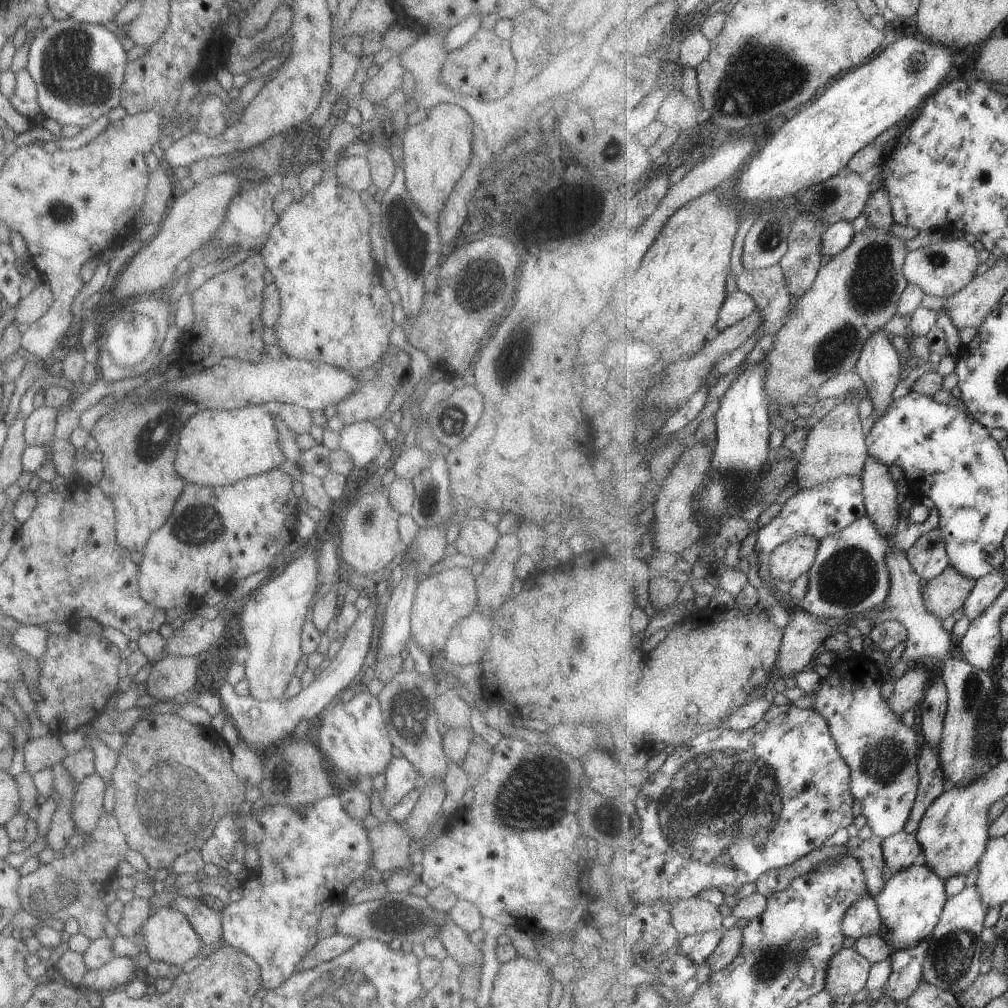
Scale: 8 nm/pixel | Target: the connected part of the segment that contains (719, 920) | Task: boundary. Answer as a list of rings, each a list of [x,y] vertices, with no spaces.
[[[700,897],[680,901],[671,909],[673,926],[682,937],[724,929],[723,914],[711,902]]]

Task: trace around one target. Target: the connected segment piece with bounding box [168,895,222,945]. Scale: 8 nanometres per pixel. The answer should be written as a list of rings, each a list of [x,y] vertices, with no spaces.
[[[177,895],[168,908],[181,912],[187,918],[187,923],[203,945],[221,942],[221,914],[212,908],[207,908],[201,899],[189,899]]]

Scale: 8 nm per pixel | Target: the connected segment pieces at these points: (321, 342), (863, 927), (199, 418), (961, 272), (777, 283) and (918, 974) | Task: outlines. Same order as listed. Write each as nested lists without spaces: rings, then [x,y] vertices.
[[[323,155],[319,156],[319,168],[321,168],[321,179],[317,182],[314,188],[311,188],[309,192],[303,194],[300,200],[297,202],[291,202],[281,214],[276,216],[275,225],[268,233],[267,239],[263,242],[263,246],[259,250],[261,259],[265,269],[273,274],[273,284],[277,290],[280,301],[280,312],[275,324],[273,324],[273,330],[275,330],[275,345],[279,350],[283,350],[283,353],[287,357],[292,357],[299,360],[315,361],[327,364],[333,368],[343,370],[345,373],[351,375],[358,371],[365,371],[369,373],[369,367],[381,359],[381,356],[388,351],[389,348],[389,334],[394,326],[392,322],[392,309],[393,305],[388,300],[387,291],[381,286],[379,282],[378,266],[375,262],[374,254],[370,251],[370,238],[368,237],[369,226],[372,221],[369,212],[366,209],[365,202],[362,201],[360,196],[344,187],[341,187],[336,183],[334,163],[336,157]]]
[[[865,896],[860,899],[850,910],[847,910],[843,920],[843,932],[847,937],[855,938],[880,935],[883,928],[883,918],[875,897]]]
[[[262,403],[237,409],[199,410],[179,430],[173,468],[185,483],[226,486],[277,469],[284,460],[277,443],[274,419]]]
[[[963,238],[960,240],[942,239],[908,252],[904,275],[910,284],[921,288],[926,294],[947,299],[971,285],[979,266],[981,266],[981,258],[973,244],[969,244]]]
[[[780,265],[762,270],[737,268],[735,280],[738,290],[749,294],[763,314],[763,324],[757,332],[759,339],[767,334],[779,333],[786,326],[793,302],[783,268]]]
[[[930,939],[923,940],[913,949],[895,951],[890,957],[893,974],[889,978],[885,992],[896,1002],[905,1002],[919,988],[924,978],[923,968],[931,948]]]

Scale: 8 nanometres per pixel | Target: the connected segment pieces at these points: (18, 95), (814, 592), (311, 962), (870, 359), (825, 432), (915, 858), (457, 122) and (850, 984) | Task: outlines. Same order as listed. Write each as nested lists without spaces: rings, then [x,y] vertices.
[[[22,68],[17,71],[13,75],[13,81],[15,88],[9,96],[9,103],[13,110],[27,119],[29,127],[39,127],[39,125],[33,124],[33,120],[37,118],[37,114],[41,114],[41,110],[39,110],[39,104],[36,100],[35,84],[31,81],[27,70]]]
[[[935,507],[925,523],[915,524],[909,516],[899,516],[897,532],[893,536],[883,534],[869,516],[859,518],[839,533],[821,540],[815,565],[809,570],[809,589],[800,606],[806,612],[821,619],[843,618],[858,615],[882,606],[890,597],[891,576],[887,569],[887,556],[893,550],[908,552],[915,542],[931,530],[939,528],[940,514]]]
[[[334,933],[326,938],[321,938],[318,942],[301,958],[295,972],[299,970],[308,970],[333,959],[335,956],[342,954],[345,950],[354,946],[357,938],[344,936],[343,934]]]
[[[877,330],[863,344],[855,372],[868,389],[875,421],[893,404],[893,392],[902,380],[903,366],[899,354],[885,330]]]
[[[853,396],[831,410],[823,419],[812,424],[807,445],[796,470],[799,489],[811,490],[843,476],[861,477],[870,454],[866,444],[863,422],[859,418],[860,398]]]
[[[902,831],[883,839],[886,866],[895,874],[922,860],[922,847],[915,833]]]
[[[450,103],[435,104],[426,113],[424,120],[407,126],[401,136],[402,172],[409,200],[423,216],[435,221],[439,210],[443,208],[443,202],[467,169],[473,124],[459,106]]]
[[[843,948],[831,958],[826,990],[829,990],[835,999],[861,992],[870,981],[872,966],[857,950]]]

